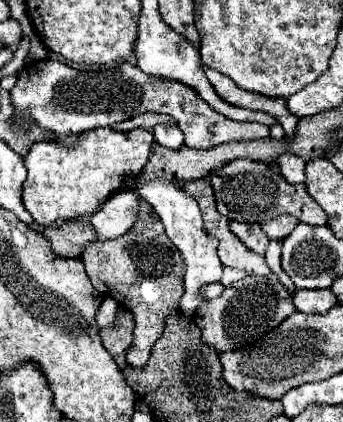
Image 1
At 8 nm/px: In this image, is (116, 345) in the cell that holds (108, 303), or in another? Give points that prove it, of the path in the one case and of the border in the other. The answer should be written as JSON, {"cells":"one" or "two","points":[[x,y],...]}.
{"cells":"two","points":[[99,330],[107,329],[109,326],[113,326],[115,324],[118,317],[119,306]]}

